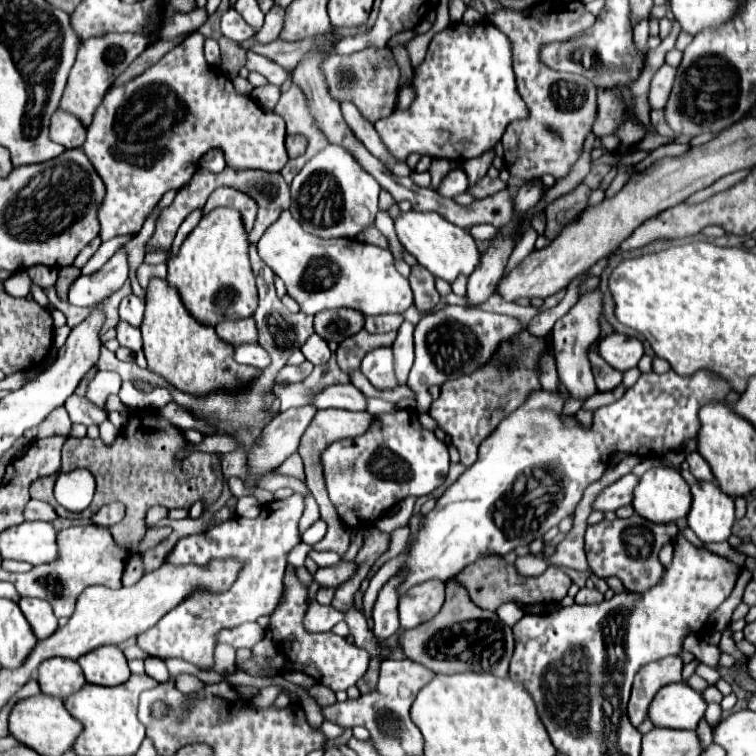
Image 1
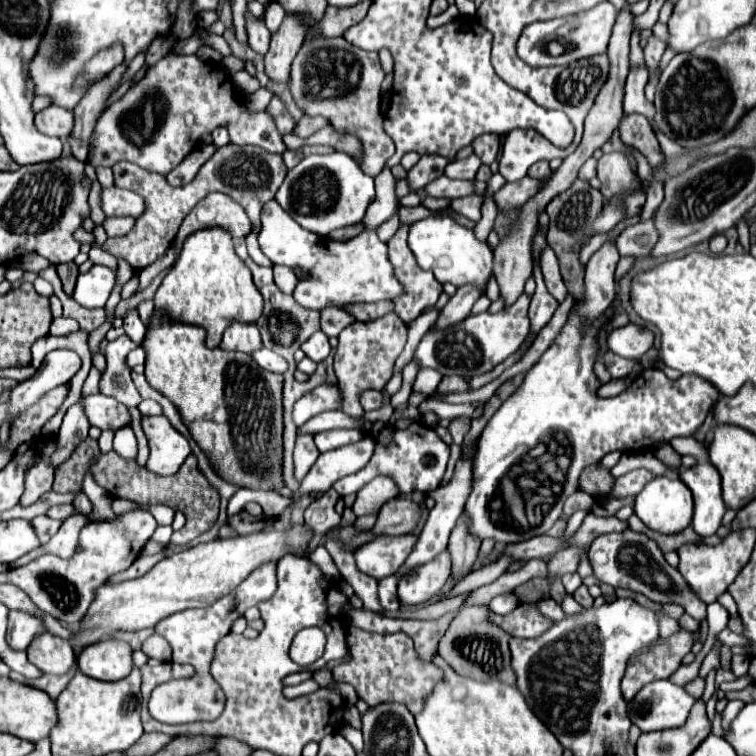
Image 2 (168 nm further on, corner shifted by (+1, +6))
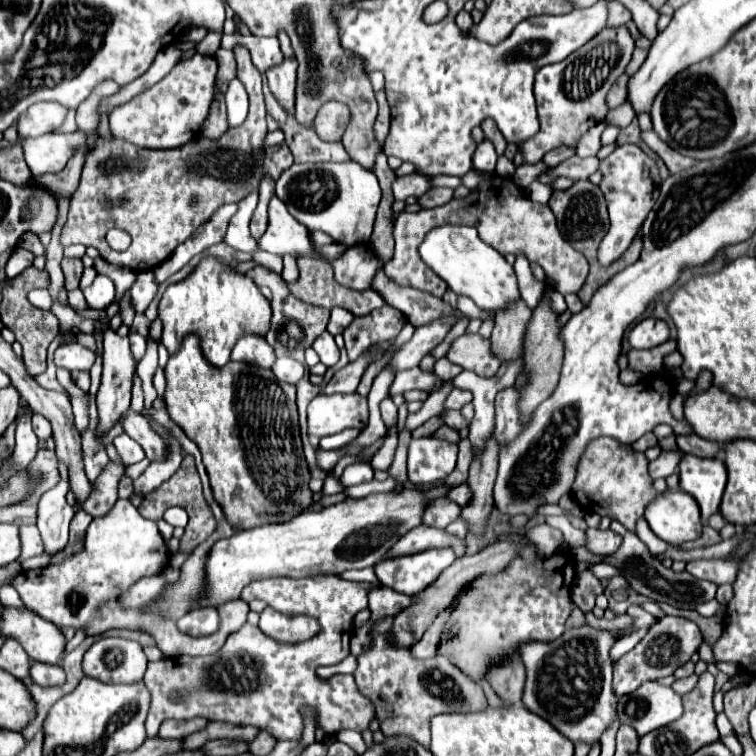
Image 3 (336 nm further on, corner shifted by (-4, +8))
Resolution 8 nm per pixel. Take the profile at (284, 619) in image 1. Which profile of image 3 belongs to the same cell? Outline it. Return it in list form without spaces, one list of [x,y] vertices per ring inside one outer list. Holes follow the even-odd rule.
[[[335,575],[269,579],[269,595],[281,597],[283,613],[317,617],[321,623],[321,635],[303,643],[283,645],[265,637],[259,627],[245,623],[239,631],[229,635],[225,645],[215,655],[191,659],[175,657],[171,659],[173,665],[161,665],[161,661],[149,663],[143,679],[151,693],[151,709],[145,721],[147,737],[157,735],[159,725],[165,719],[209,717],[211,721],[255,725],[269,731],[275,739],[301,739],[301,705],[317,709],[319,727],[323,727],[329,735],[339,733],[341,729],[363,733],[375,719],[375,707],[357,691],[353,675],[333,675],[329,679],[321,679],[315,671],[321,665],[337,665],[349,655],[353,617],[367,607],[367,595],[377,587],[377,583],[343,581]],[[175,691],[181,695],[181,701],[169,703],[169,697]]]

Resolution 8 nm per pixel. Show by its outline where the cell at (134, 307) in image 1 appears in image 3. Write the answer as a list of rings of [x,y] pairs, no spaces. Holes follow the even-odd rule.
[[[131,333],[129,339],[131,339],[131,355],[133,355],[135,363],[139,363],[139,361],[143,359],[143,355],[145,355],[145,343],[147,343],[147,341],[145,341],[145,335]]]

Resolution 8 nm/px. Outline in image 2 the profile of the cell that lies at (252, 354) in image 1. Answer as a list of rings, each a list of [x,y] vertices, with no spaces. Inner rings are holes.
[[[258,349],[252,353],[252,359],[262,367],[262,369],[268,369],[268,371],[274,371],[274,373],[284,373],[284,369],[288,369],[288,363],[284,361],[284,357],[272,353],[270,349]]]

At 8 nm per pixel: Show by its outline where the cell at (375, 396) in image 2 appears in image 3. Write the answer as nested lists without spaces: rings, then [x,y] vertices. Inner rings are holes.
[[[391,399],[381,401],[381,417],[383,417],[383,423],[385,423],[387,429],[397,425],[397,407],[395,407],[395,403]]]

